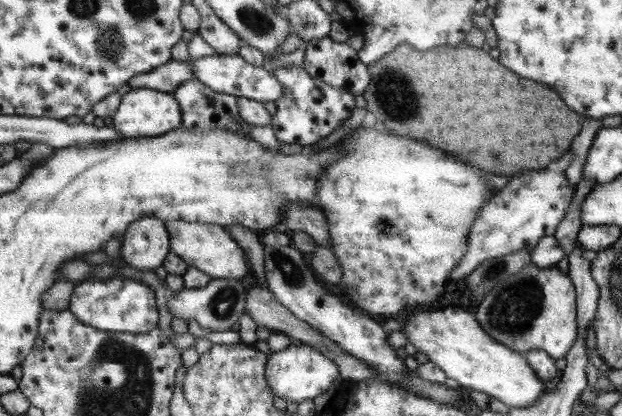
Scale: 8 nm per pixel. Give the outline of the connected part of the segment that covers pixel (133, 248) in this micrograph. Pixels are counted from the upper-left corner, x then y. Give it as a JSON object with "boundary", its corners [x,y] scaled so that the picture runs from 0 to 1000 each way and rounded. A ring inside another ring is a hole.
{"boundary":[[[252,522],[219,529],[198,572],[195,620],[222,651],[249,651],[264,635],[275,596],[265,534]]]}

